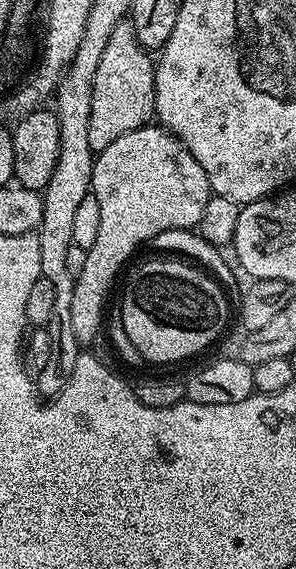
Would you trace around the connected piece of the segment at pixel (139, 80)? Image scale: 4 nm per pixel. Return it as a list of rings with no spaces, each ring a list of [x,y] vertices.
[[[123,22],[115,26],[115,31],[103,49],[103,58],[95,70],[91,90],[91,118],[87,126],[87,138],[91,138],[94,153],[102,152],[115,138],[131,134],[131,130],[146,127],[154,119],[155,113],[155,60],[135,38],[132,23]]]

